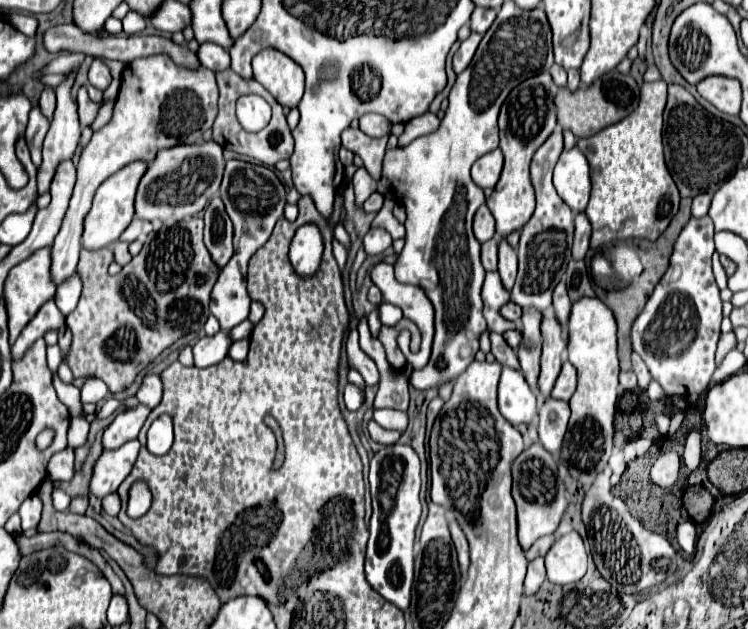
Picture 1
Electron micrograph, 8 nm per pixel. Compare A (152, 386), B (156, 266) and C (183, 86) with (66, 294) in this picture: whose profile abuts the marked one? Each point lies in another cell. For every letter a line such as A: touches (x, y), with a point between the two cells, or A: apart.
A: apart
B: touches (80, 292)
C: touches (66, 278)

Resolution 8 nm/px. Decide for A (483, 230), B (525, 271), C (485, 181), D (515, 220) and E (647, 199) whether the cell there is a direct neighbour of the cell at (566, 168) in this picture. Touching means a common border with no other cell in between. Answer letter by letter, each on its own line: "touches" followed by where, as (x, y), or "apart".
A: apart
B: touches (556, 190)
C: apart
D: apart
E: touches (589, 175)

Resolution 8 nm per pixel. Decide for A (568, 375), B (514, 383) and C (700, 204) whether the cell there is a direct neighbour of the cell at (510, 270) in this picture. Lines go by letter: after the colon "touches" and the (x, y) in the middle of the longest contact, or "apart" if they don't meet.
A: apart
B: apart
C: apart

